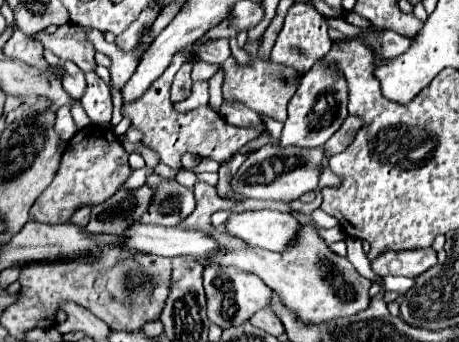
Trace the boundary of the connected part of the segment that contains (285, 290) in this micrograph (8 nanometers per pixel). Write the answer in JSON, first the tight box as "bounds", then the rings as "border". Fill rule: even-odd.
{"bounds":[183,180,371,324],"border":[[[201,180],[195,184],[193,192],[197,196],[197,210],[183,220],[183,226],[211,234],[227,248],[227,254],[215,254],[211,258],[205,258],[203,266],[207,266],[209,262],[215,262],[221,266],[237,266],[241,270],[257,274],[269,288],[273,288],[281,296],[281,300],[287,308],[291,308],[299,314],[299,318],[305,324],[319,324],[319,322],[327,322],[327,320],[339,318],[339,316],[353,316],[353,314],[369,308],[371,280],[363,278],[347,258],[333,254],[329,250],[329,246],[325,242],[321,242],[315,228],[301,226],[301,234],[299,234],[297,242],[283,254],[269,252],[263,248],[253,248],[253,246],[245,244],[243,240],[213,228],[209,222],[212,213],[218,209],[230,209],[240,203],[238,200],[217,196],[216,187],[209,186]]]}

